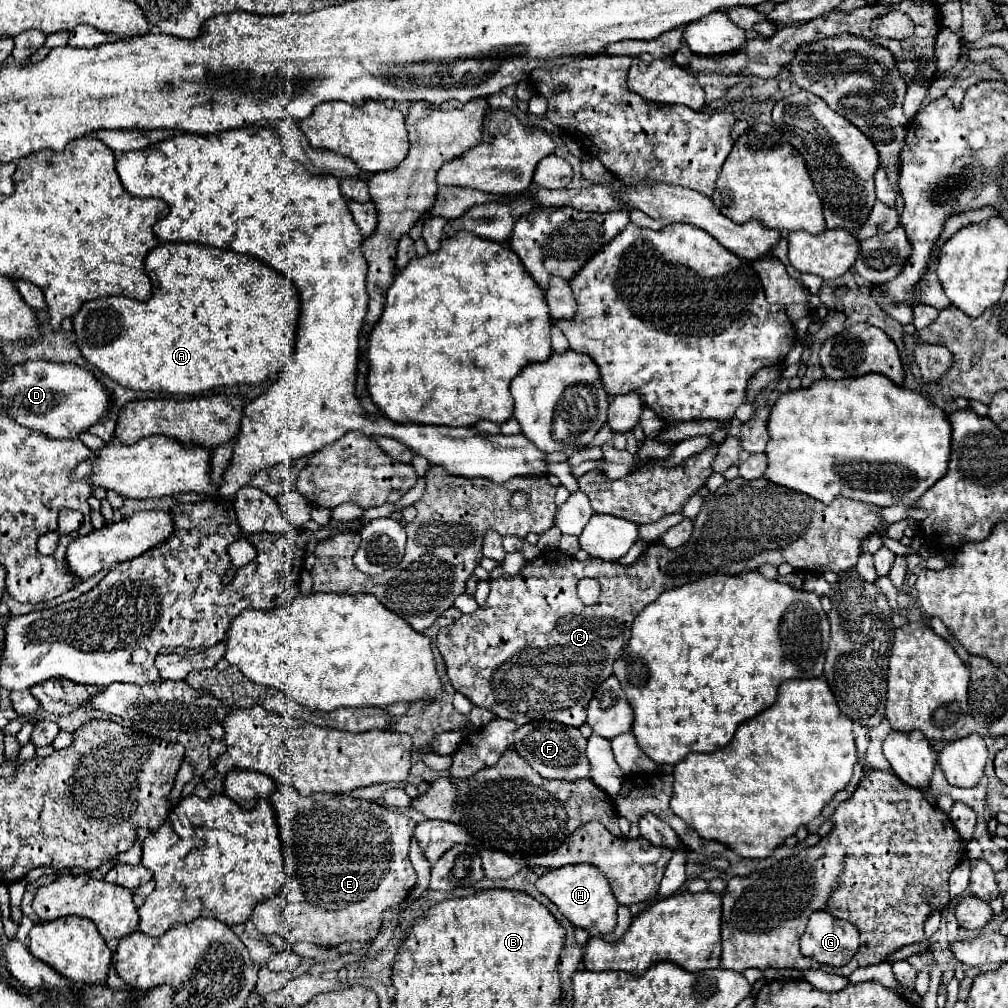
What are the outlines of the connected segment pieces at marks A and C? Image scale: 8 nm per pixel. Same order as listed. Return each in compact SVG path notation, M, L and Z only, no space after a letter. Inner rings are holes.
M165 243L155 247L147 259L145 259L145 271L155 287L155 293L149 301L137 301L129 297L99 297L95 301L89 301L81 307L81 311L73 317L73 327L77 333L79 349L91 365L95 365L103 375L111 377L123 387L135 389L135 391L165 391L165 393L183 393L183 395L195 395L201 391L209 391L215 387L231 387L231 385L261 385L271 373L281 371L295 349L295 331L297 331L297 319L299 319L299 291L295 289L293 281L285 277L283 273L271 269L269 265L263 265L259 259L253 259L251 255L235 255L233 251L217 249L217 247L205 247L195 243Z
M737 477L705 497L695 519L691 539L677 549L667 549L661 541L657 541L645 549L637 563L629 567L595 559L577 561L575 557L569 557L557 549L541 553L533 563L527 563L513 577L501 575L491 579L487 603L477 607L471 615L461 615L451 627L441 629L437 635L437 649L445 659L451 685L455 691L471 699L473 705L485 707L497 717L509 719L517 725L525 725L533 719L549 719L563 725L581 727L587 719L587 705L595 689L613 675L617 653L623 653L631 637L633 619L663 591L699 581L709 575L739 575L743 571L755 571L765 563L779 567L787 561L797 571L839 573L855 567L865 537L871 533L887 535L889 523L879 515L879 511L881 507L877 505L845 497L837 497L831 505L823 505L821 501L803 493L771 485L771 481L765 481L763 477L753 481ZM583 577L593 577L601 585L601 595L591 607L585 607L577 597L577 583Z

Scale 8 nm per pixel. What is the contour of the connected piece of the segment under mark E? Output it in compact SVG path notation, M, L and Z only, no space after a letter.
M283 785L275 789L271 803L281 825L287 883L275 897L255 907L251 917L255 927L263 935L281 935L289 947L299 941L315 943L319 947L371 941L381 927L381 913L391 905L403 903L417 881L417 873L409 861L409 841L417 823L403 813L395 813L393 809L371 801L329 793L303 797L297 789Z

